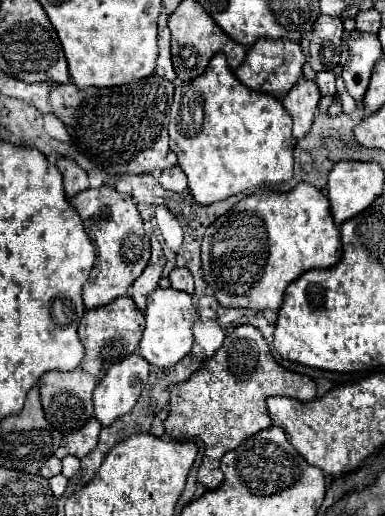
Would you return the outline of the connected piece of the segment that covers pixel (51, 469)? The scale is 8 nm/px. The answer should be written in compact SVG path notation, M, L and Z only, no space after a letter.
M50 457L50 459L44 463L44 467L40 469L40 475L42 475L42 477L46 477L46 479L50 479L50 477L58 475L58 473L60 473L60 469L62 469L60 459L58 459L58 457Z

